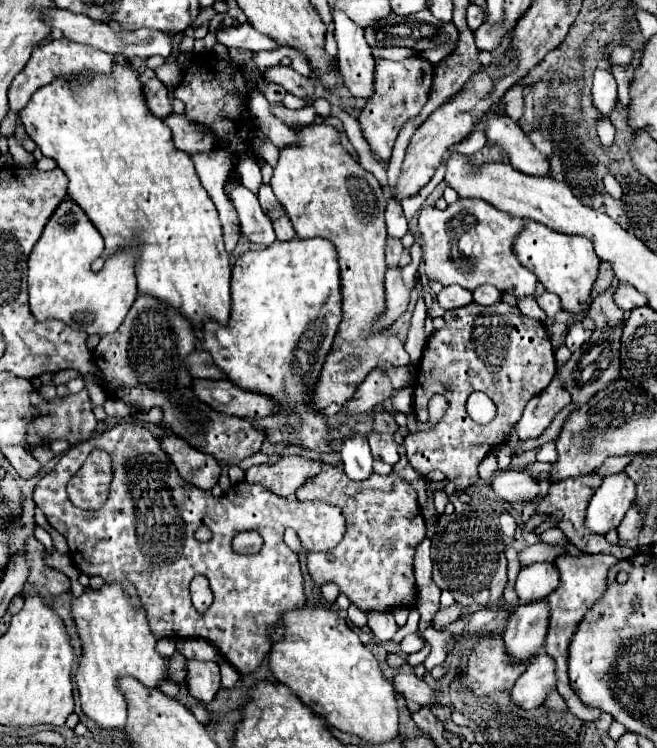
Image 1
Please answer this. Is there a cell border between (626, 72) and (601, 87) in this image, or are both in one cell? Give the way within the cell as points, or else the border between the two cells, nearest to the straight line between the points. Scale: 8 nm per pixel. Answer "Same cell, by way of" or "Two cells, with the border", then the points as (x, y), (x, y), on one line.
Two cells, with the border (609, 70), (614, 75), (614, 78), (617, 82), (617, 95), (619, 102)

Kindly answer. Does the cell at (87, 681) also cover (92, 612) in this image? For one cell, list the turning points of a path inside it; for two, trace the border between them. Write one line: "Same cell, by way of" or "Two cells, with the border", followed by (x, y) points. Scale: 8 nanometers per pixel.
Same cell, by way of (103, 674)

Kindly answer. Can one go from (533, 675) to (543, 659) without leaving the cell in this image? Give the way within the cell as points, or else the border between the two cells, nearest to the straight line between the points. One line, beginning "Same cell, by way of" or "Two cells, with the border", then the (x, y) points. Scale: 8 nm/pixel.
Same cell, by way of (542, 669)

